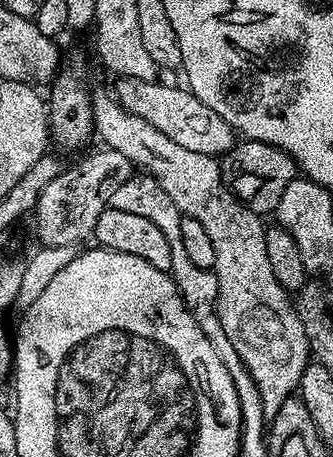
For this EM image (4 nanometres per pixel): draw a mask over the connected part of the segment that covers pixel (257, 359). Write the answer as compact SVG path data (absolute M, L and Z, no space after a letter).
M111 91L92 92L92 122L95 135L98 140L100 136L99 143L103 147L118 150L118 154L123 154L137 169L152 176L158 186L162 186L162 190L170 194L170 199L174 201L174 206L178 206L181 216L194 218L206 229L210 243L214 246L214 271L218 278L216 312L220 315L222 330L226 330L226 338L230 338L231 345L238 352L238 358L242 358L250 378L254 380L254 386L261 395L264 415L270 418L276 413L278 406L293 399L294 393L299 389L302 374L310 363L310 351L303 324L294 311L293 297L276 281L274 270L270 270L270 257L266 254L264 237L265 221L260 221L263 219L257 213L251 212L241 200L236 199L235 194L224 185L217 157L194 154L194 150L185 150L178 146L178 142L166 138L162 130L150 126L150 122L127 112Z

